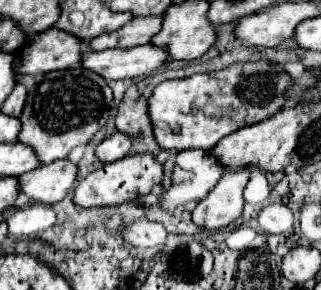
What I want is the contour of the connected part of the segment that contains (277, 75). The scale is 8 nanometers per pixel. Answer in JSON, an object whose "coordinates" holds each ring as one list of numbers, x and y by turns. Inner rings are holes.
{"coordinates":[[258,60,258,62,236,62,230,64,224,70,210,72,210,74,194,74,184,80,168,80,156,86,152,98,148,100,150,106,150,116,152,116,152,126,154,126,154,136,160,148,164,150,188,150,188,148,202,148,202,150,212,150,218,140,224,136,236,132,242,126,250,126,256,122,262,122,282,110,288,104,288,88,292,86,292,76,284,72,278,64,272,64,268,60]]}

